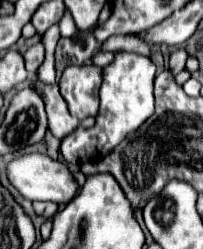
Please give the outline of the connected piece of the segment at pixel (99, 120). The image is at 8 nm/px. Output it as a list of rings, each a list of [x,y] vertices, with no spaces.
[[[119,51],[111,65],[103,69],[103,85],[99,89],[101,105],[99,113],[95,117],[95,125],[89,129],[77,129],[77,137],[67,135],[61,139],[59,151],[63,153],[63,159],[71,165],[81,163],[97,163],[97,159],[103,159],[109,155],[129,133],[137,131],[147,117],[153,115],[153,79],[155,79],[155,65],[149,57]]]

